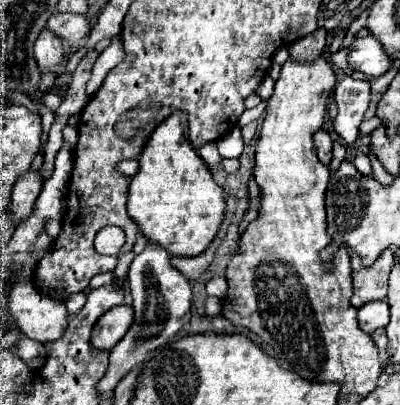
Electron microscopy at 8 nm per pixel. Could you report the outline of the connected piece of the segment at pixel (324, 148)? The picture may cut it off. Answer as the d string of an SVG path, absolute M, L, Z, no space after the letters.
M319 130L319 132L315 132L313 142L315 142L315 148L319 150L319 160L321 160L321 164L329 166L331 156L333 156L333 154L331 154L331 152L333 152L333 140L331 140L331 136L329 136L325 130Z

